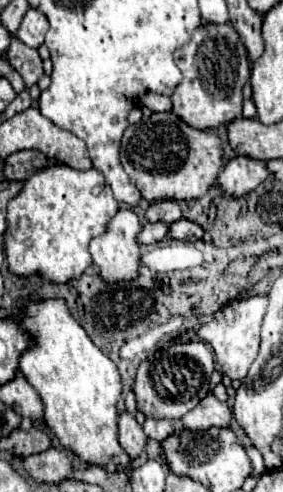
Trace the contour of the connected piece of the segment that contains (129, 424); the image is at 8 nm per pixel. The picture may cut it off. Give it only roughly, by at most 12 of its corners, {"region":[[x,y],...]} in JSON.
{"region":[[127,412],[119,416],[119,444],[131,460],[145,452],[147,436]]}

